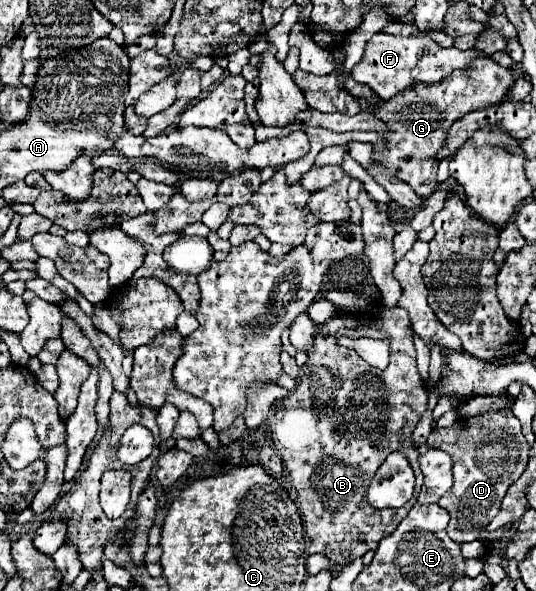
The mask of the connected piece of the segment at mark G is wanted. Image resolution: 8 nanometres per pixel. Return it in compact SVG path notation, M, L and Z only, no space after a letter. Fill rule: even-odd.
M476 58L468 66L468 70L456 70L436 84L414 84L392 100L380 100L372 104L360 98L360 108L372 112L388 126L388 132L380 136L384 144L374 146L372 158L384 164L394 176L410 184L416 194L430 196L438 186L438 152L448 138L450 126L472 110L502 104L508 98L508 90L512 84L514 72L510 68L502 68L490 58Z

